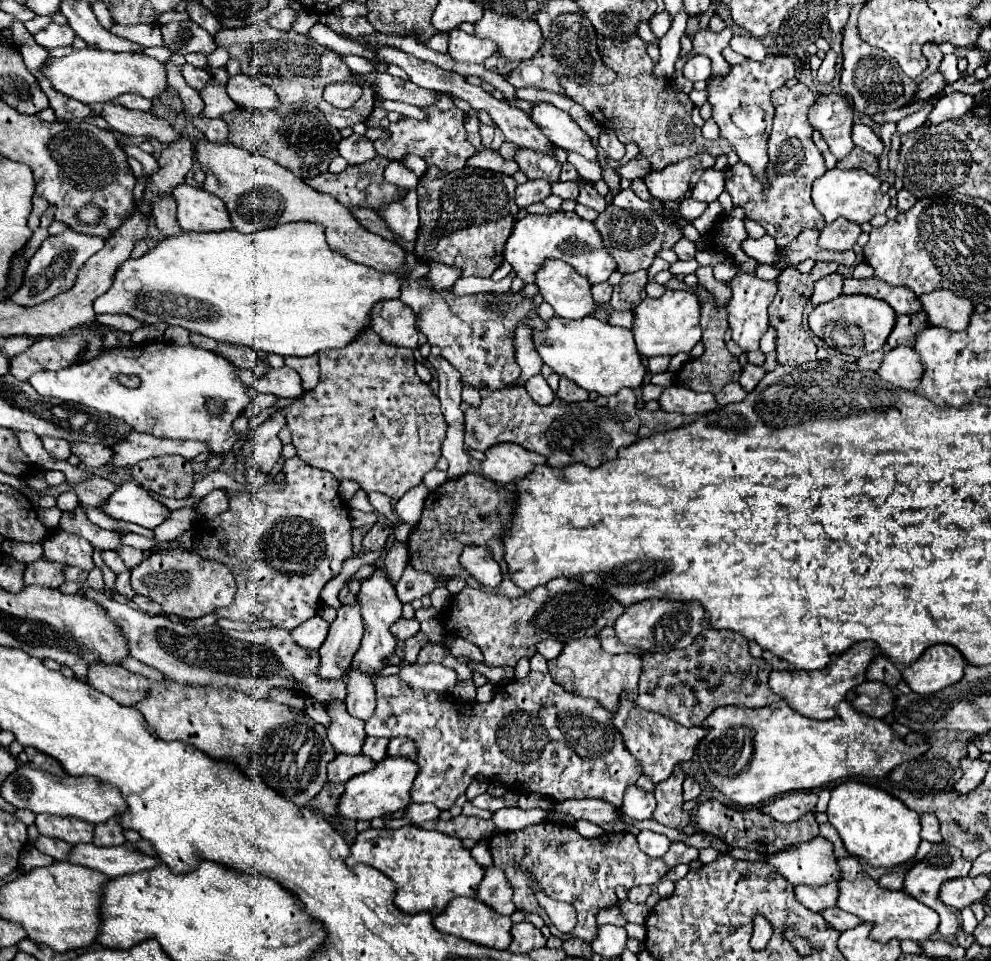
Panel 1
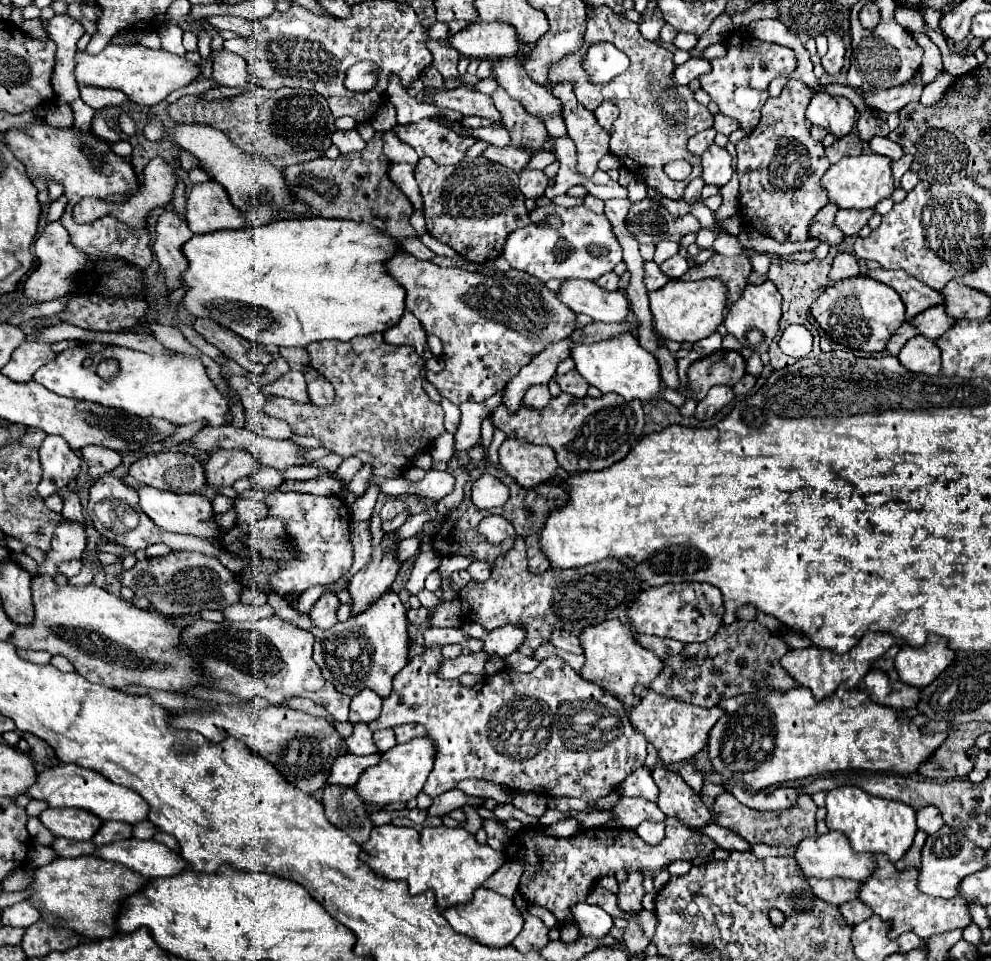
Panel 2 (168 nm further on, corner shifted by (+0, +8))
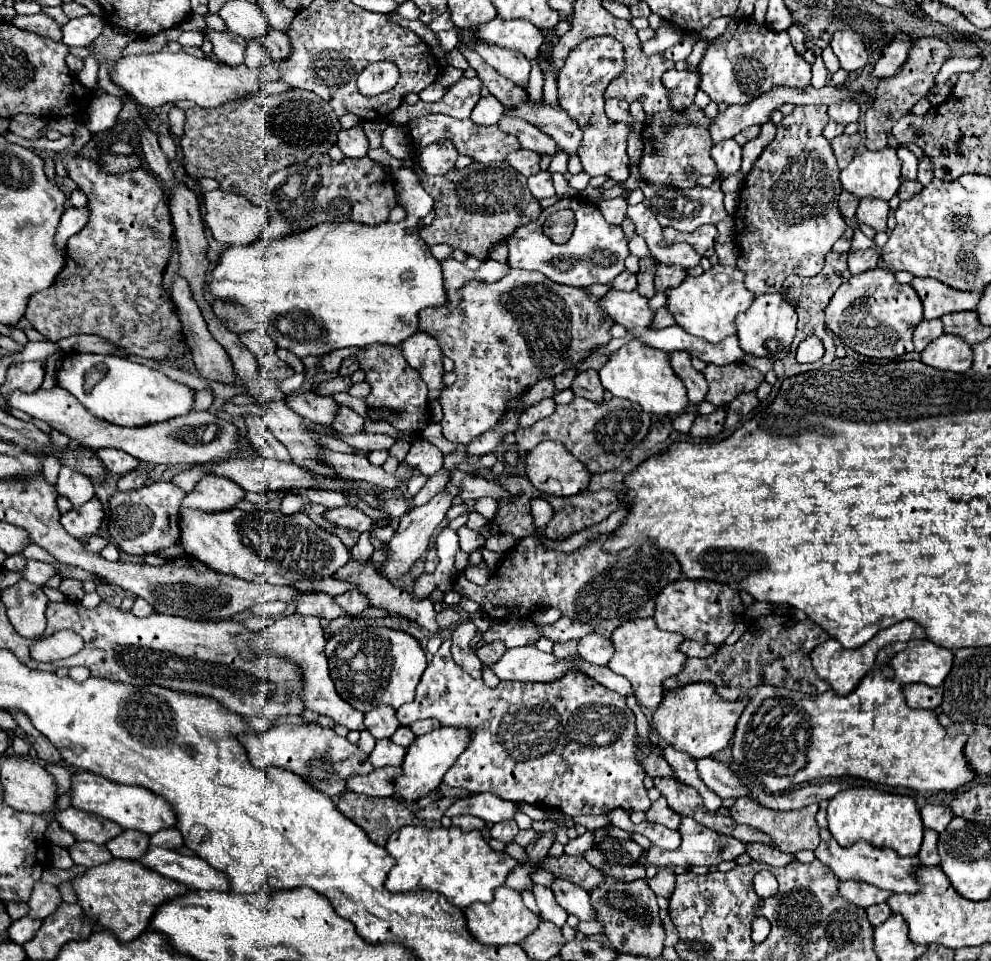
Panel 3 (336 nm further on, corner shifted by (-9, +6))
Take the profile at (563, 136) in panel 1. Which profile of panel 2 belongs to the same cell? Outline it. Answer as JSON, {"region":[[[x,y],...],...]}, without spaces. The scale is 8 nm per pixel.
{"region":[[[500,57],[494,63],[494,79],[500,87],[506,89],[512,99],[522,103],[522,107],[540,121],[562,115],[560,99],[554,97],[554,93],[546,87],[534,83],[520,67],[520,61],[516,57]]]}

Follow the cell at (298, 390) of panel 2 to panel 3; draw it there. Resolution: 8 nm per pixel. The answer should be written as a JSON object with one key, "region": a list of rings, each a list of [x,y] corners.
{"region":[[[313,391],[301,393],[287,399],[287,405],[301,417],[309,419],[311,423],[331,425],[337,415],[337,403],[331,397],[313,397]]]}

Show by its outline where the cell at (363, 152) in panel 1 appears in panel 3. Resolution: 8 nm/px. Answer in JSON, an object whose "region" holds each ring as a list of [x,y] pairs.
{"region":[[[363,127],[341,129],[337,133],[337,145],[343,149],[347,157],[365,157],[369,151],[369,143],[363,133]]]}

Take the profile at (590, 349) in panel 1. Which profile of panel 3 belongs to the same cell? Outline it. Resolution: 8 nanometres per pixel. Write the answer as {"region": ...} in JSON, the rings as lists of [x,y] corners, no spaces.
{"region":[[[631,339],[615,355],[611,355],[607,365],[599,371],[599,377],[607,391],[611,391],[615,397],[623,397],[623,399],[629,399],[629,401],[641,405],[641,409],[645,413],[679,415],[681,411],[685,411],[689,407],[687,389],[685,389],[683,381],[671,369],[669,353],[645,347],[637,339]]]}

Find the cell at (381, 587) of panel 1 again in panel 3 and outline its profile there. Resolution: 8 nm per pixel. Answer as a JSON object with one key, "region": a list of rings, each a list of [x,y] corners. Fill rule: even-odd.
{"region":[[[361,625],[347,627],[327,641],[325,653],[329,659],[331,679],[335,683],[339,697],[361,713],[367,713],[381,703],[399,709],[403,703],[413,701],[415,687],[427,667],[425,653],[419,641],[403,631],[393,631],[387,627],[361,627]],[[357,653],[367,655],[367,663],[369,663],[367,673],[355,673],[349,669]]]}

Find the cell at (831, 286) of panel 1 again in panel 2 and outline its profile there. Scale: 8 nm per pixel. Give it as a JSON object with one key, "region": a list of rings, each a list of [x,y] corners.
{"region":[[[838,253],[834,257],[828,279],[832,283],[838,283],[838,281],[844,281],[844,279],[850,279],[850,277],[856,277],[856,275],[860,275],[860,267],[858,267],[856,257],[850,255],[850,253]]]}

